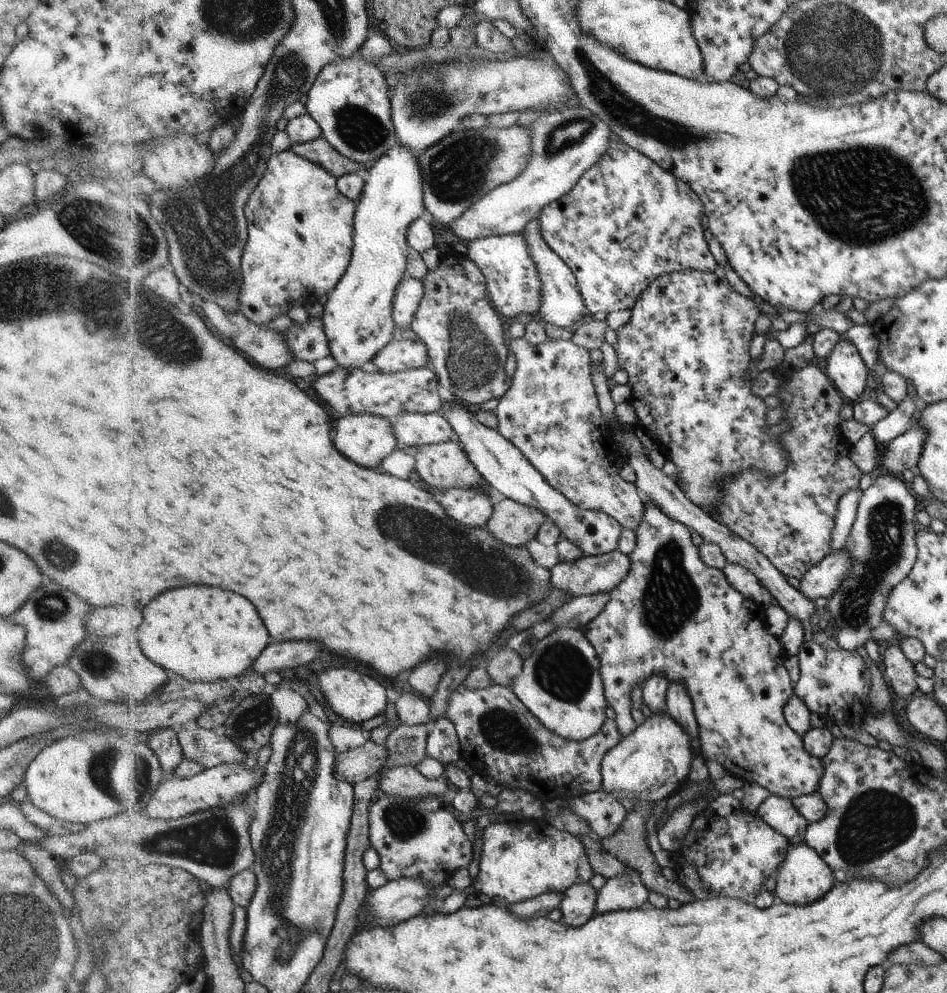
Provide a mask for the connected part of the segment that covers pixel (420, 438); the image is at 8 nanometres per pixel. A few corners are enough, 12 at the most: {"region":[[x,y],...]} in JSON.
{"region":[[441,412],[388,418],[400,449],[457,440]]}

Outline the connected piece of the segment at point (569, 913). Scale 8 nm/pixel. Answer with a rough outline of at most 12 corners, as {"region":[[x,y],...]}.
{"region":[[589,883],[568,888],[562,920],[586,924],[596,914],[597,890]]}

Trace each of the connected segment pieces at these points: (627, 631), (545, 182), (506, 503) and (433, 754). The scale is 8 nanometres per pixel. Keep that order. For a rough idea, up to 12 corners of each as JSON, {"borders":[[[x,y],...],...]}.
{"borders":[[[645,504],[582,630],[622,737],[682,682],[705,759],[794,799],[825,765],[785,720],[766,614]],[[586,108],[530,130],[514,180],[432,228],[467,241],[523,233],[608,148]],[[506,499],[493,505],[486,528],[496,540],[523,547],[546,516]],[[434,720],[427,758],[444,766],[463,763],[450,720]]]}

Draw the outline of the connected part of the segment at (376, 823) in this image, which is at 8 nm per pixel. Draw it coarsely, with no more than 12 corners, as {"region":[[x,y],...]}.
{"region":[[444,798],[373,804],[388,881],[432,888],[468,869],[472,842]]}

